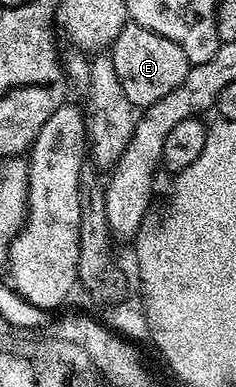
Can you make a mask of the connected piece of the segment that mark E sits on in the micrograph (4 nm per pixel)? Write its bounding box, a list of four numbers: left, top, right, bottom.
[110,21,190,109]

